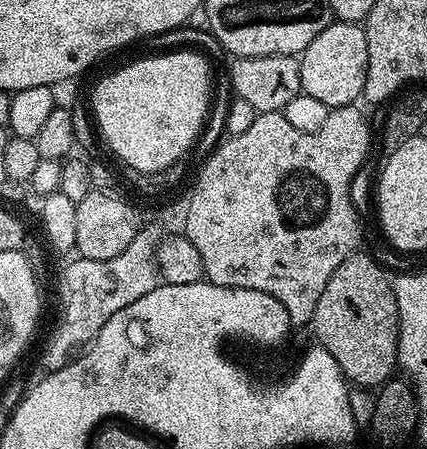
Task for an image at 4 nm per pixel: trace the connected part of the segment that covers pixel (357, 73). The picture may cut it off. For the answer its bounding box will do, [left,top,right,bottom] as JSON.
[298,21,368,108]

